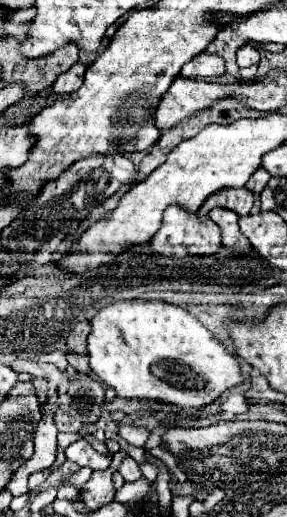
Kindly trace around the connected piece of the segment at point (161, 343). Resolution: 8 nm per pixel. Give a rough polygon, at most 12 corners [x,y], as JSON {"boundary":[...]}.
{"boundary":[[180,305],[98,309],[90,367],[118,397],[202,407],[242,381]]}

